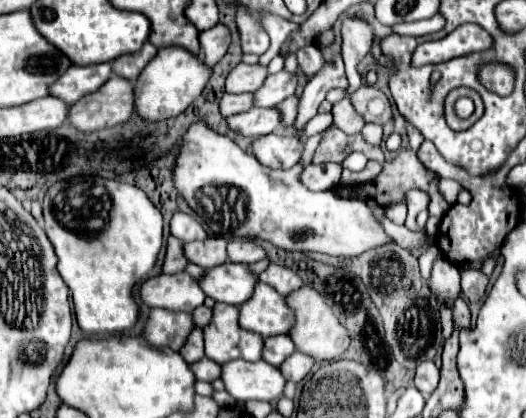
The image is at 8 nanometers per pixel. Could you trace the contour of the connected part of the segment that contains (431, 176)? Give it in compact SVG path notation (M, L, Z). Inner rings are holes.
M406 122L406 130L408 130L408 148L400 148L398 156L396 156L392 162L384 164L382 174L370 184L372 188L358 190L358 196L360 196L360 198L368 198L368 196L370 196L368 190L374 190L374 196L376 196L378 192L382 194L382 204L392 204L392 202L399 202L408 190L421 189L430 196L430 204L428 205L429 215L443 217L449 210L450 205L443 199L438 190L439 177L436 176L434 172L430 172L428 168L424 168L422 162L420 162L418 156L416 156L416 154L418 154L418 148L420 148L420 144L422 144L424 138L422 138L422 134L420 134L410 122Z

